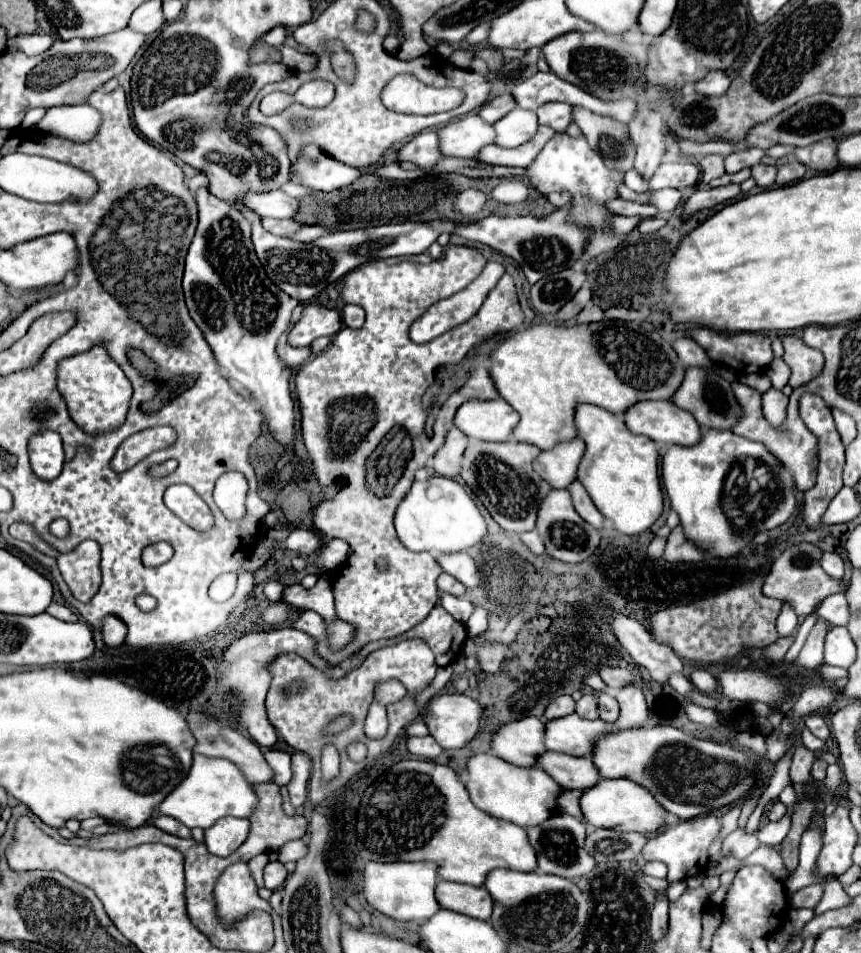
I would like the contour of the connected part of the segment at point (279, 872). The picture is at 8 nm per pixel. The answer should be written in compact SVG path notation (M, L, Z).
M273 861L273 863L267 863L263 877L265 877L265 887L271 889L271 891L275 891L275 889L279 889L283 885L283 881L287 877L287 871L285 871L283 863Z

